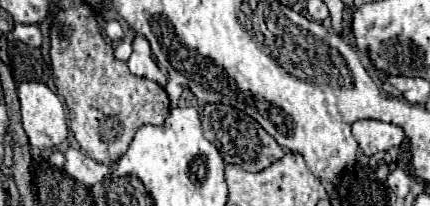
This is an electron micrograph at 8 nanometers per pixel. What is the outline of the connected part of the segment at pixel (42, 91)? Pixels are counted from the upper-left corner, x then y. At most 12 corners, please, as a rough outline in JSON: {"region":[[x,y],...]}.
{"region":[[43,82],[19,86],[29,144],[59,148],[69,134],[61,100]]}

